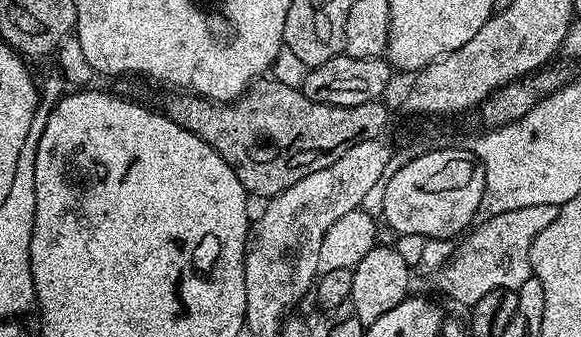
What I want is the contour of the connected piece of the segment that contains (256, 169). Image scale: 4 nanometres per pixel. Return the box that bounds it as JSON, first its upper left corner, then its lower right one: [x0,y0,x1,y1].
[165,79,387,199]

